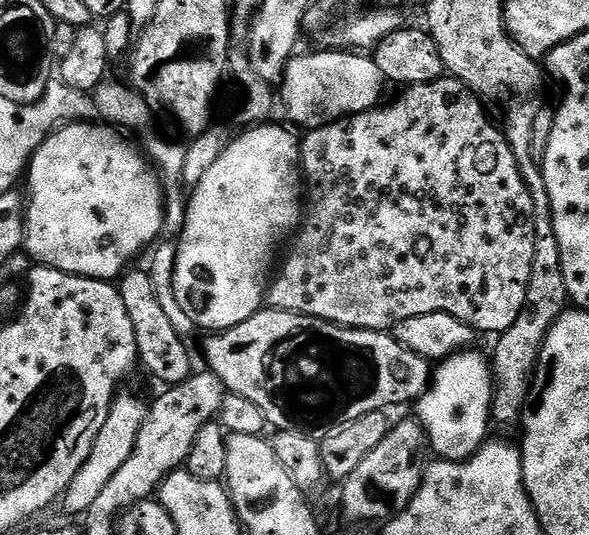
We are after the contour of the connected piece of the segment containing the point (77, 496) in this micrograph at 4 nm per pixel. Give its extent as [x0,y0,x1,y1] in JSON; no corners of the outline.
[62,392,146,514]

